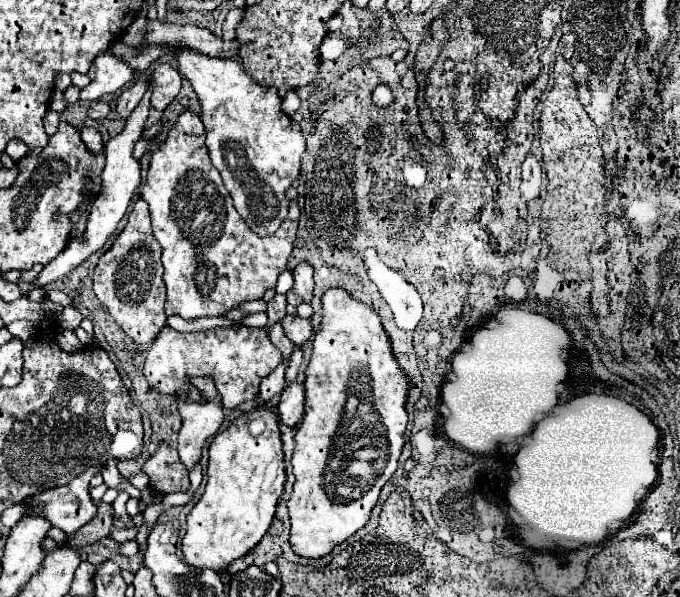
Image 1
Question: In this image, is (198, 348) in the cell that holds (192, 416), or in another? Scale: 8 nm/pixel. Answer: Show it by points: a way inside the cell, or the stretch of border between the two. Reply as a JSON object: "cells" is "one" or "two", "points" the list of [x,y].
{"cells":"two","points":[[179,400],[186,403],[208,402],[201,390],[193,386],[191,380],[196,377],[210,378],[210,381],[214,382],[215,389]]}

